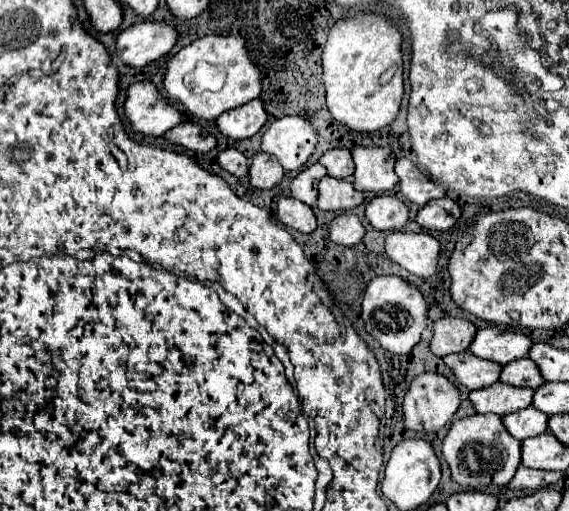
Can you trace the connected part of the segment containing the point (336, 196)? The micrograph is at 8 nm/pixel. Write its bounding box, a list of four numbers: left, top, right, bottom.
[318,176,364,212]

